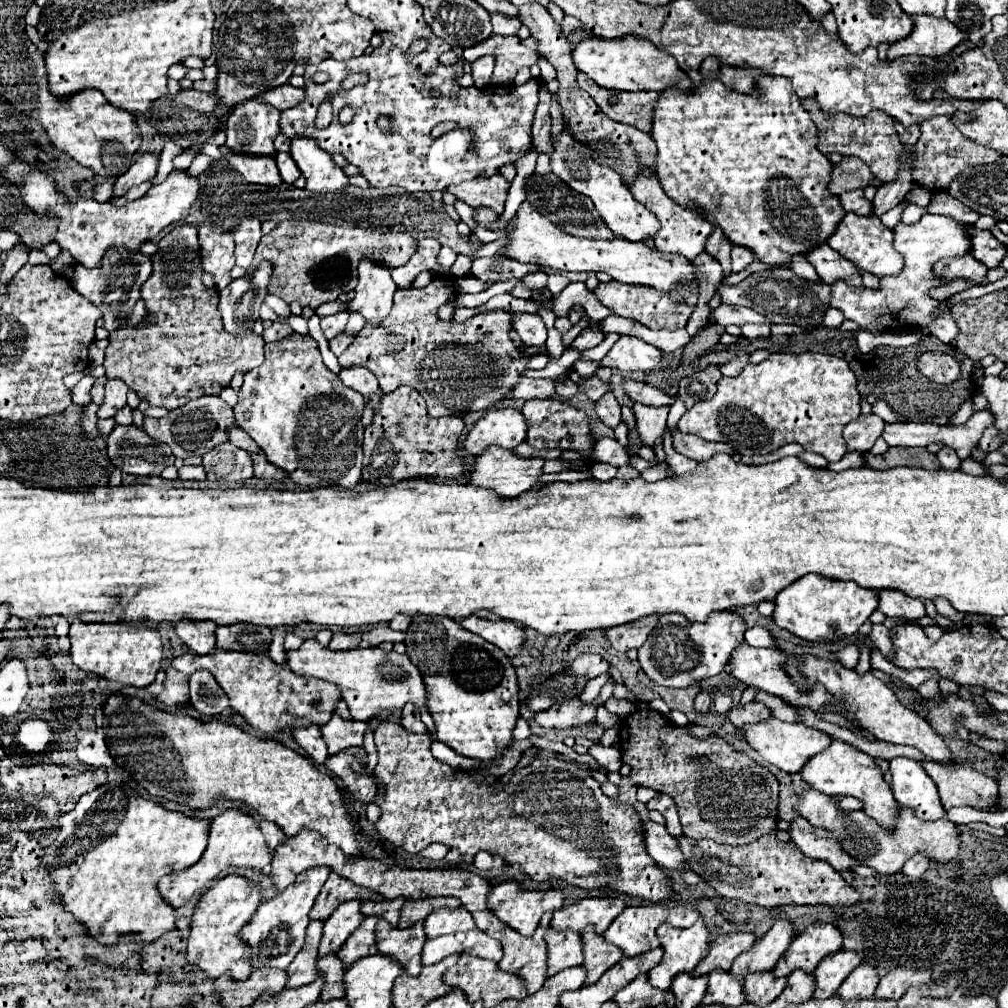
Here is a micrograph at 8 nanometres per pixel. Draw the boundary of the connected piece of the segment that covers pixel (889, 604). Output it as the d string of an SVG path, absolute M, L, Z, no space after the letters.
M879 591L879 611L887 617L901 617L905 621L917 621L925 617L923 601L915 601L899 591Z

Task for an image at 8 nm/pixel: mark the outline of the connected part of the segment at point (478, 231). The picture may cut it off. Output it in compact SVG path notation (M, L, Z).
M477 227L473 233L477 236L477 238L480 240L480 242L483 245L485 245L485 244L495 241L501 237L507 236L511 230L512 230L512 228L510 227L507 230L502 231L502 232L492 232L485 228Z

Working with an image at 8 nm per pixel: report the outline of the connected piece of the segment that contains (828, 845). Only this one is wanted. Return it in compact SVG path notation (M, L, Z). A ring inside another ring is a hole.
M795 817L791 823L793 823L793 829L789 831L791 839L807 857L827 861L837 871L853 871L853 867L861 865L847 851L843 851L841 841L835 837L835 833L811 827L809 821L803 817Z

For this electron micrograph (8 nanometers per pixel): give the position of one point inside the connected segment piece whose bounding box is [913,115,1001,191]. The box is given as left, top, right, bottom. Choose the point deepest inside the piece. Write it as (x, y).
(943, 151)

